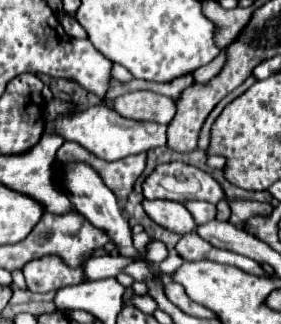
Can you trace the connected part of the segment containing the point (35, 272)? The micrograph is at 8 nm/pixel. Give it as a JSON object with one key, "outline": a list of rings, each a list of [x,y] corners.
{"outline":[[[46,255],[36,261],[30,261],[22,267],[28,289],[60,289],[66,285],[84,283],[84,265],[80,269],[70,269],[62,257]]]}

